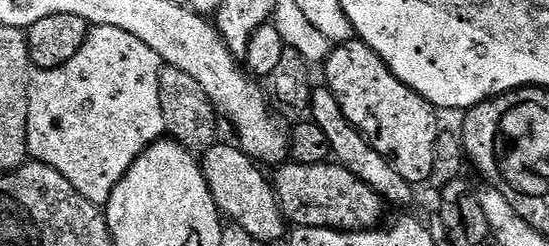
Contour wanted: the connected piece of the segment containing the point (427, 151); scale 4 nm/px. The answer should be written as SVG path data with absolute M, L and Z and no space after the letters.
M352 39L336 44L327 57L326 88L331 89L353 127L413 186L422 187L433 175L433 155L441 132L440 114L417 91L413 91L364 41Z

